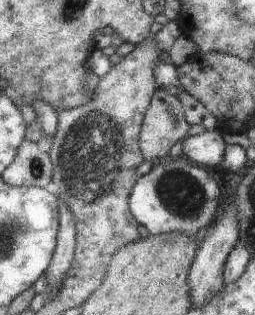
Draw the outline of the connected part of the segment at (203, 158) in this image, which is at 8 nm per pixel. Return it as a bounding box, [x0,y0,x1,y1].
[183,130,227,168]

